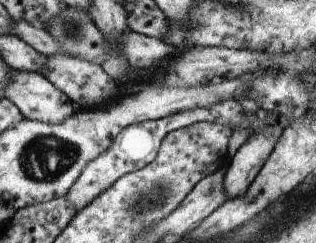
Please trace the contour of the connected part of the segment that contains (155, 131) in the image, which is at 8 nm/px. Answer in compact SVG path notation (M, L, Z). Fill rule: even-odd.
M230 98L214 103L208 108L197 108L167 116L160 120L145 121L144 123L130 125L114 139L108 151L103 152L85 168L67 197L70 199L70 202L75 204L78 214L88 204L92 203L97 196L100 196L105 190L112 187L122 176L140 170L152 163L161 150L162 142L165 141L166 136L172 131L186 127L190 128L193 124L200 121L219 122L223 125L230 125L235 130L235 126L243 121L244 115L245 112L240 101L236 100L236 98Z

